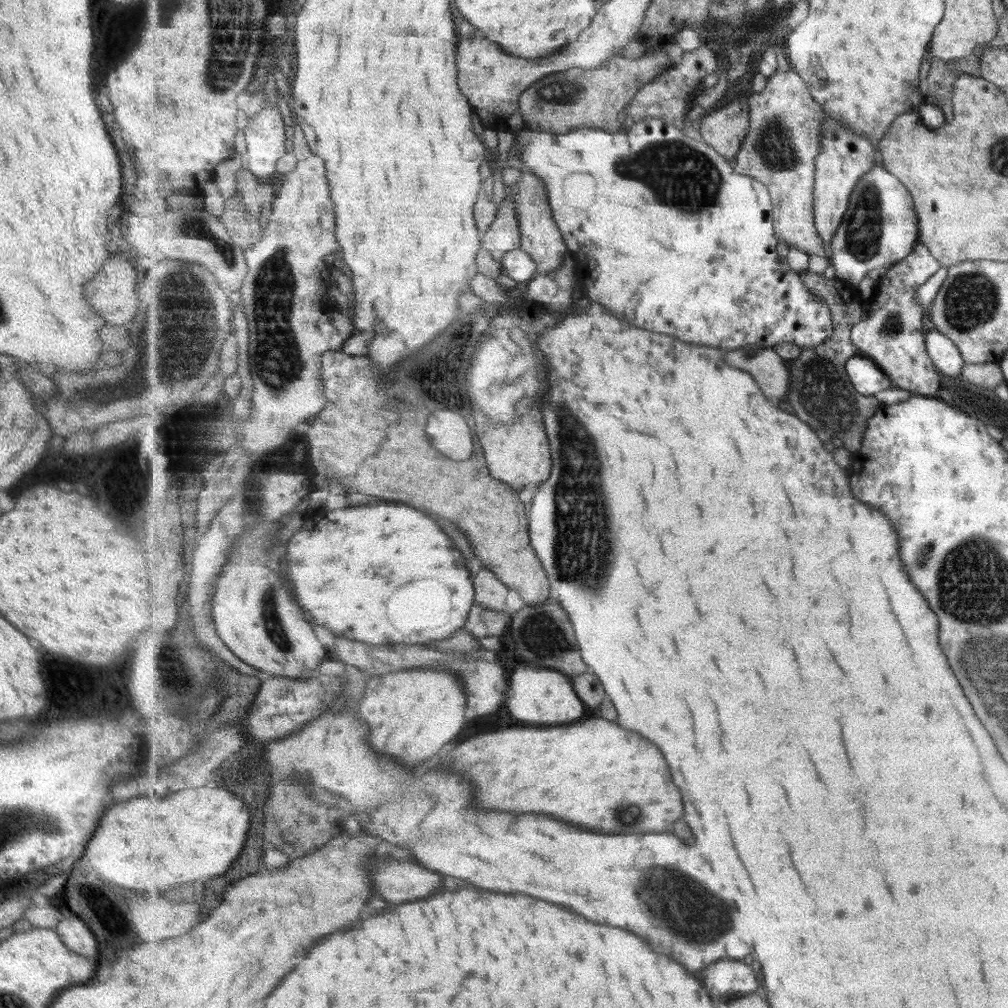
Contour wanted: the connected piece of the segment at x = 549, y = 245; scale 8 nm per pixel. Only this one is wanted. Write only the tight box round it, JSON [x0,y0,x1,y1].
[510,170,568,272]

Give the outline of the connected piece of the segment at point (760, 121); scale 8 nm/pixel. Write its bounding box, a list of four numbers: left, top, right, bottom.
[733,66,831,257]

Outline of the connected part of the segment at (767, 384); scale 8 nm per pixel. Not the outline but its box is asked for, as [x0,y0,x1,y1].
[726,344,790,404]

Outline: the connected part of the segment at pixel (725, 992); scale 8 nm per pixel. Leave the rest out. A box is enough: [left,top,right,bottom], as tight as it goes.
[702,959,761,1007]

